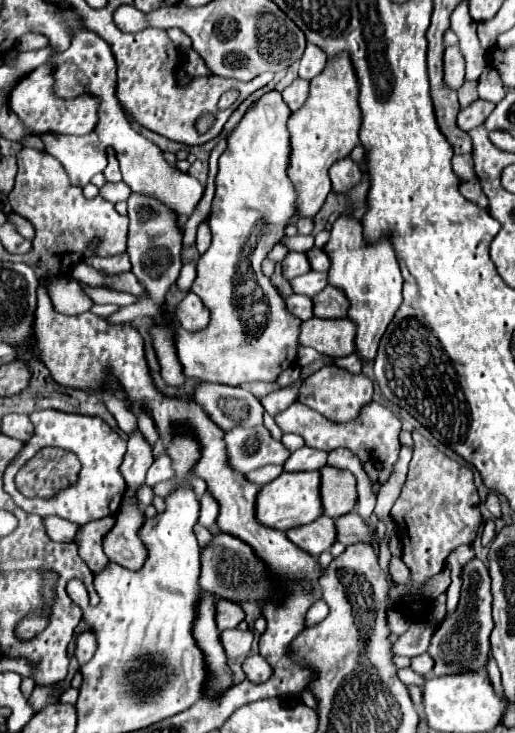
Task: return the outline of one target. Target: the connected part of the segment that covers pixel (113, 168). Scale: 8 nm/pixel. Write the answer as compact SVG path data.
M112 147L106 149L108 154L108 165L104 170L106 182L117 183L122 181L122 174L119 167L119 162L116 158L116 153Z

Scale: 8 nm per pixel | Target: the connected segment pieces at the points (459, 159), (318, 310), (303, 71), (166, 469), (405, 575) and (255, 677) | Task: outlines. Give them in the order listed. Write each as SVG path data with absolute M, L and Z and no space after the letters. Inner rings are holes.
M455 155L455 157L453 157L453 171L455 171L455 175L457 175L461 181L471 181L471 179L475 179L471 155Z
M325 287L321 293L313 297L315 303L315 315L325 319L341 319L349 311L349 299L345 299L345 293L337 287Z
M307 43L307 49L305 49L305 53L301 57L301 65L299 65L299 77L311 81L315 75L319 75L323 71L325 61L327 61L325 51L321 51L317 45Z
M161 453L155 461L153 461L153 465L149 467L149 471L147 471L147 485L149 487L153 487L153 485L157 485L157 483L161 483L161 481L167 481L167 479L173 479L175 477L175 471L173 471L173 467L171 467L171 463L169 463L169 455L165 455L165 453Z
M392 556L389 561L389 575L395 583L410 583L411 581L410 571L407 571L401 556Z
M249 655L243 661L243 671L245 671L247 679L253 683L263 683L271 677L271 667L261 655Z

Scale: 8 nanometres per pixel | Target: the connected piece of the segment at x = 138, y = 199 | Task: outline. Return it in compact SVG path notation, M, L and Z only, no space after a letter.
M133 195L129 197L129 237L127 237L127 255L131 261L131 271L137 275L137 279L145 285L147 297L139 299L137 305L121 307L117 313L107 317L111 323L131 323L137 317L155 317L159 311L159 305L165 301L165 293L175 283L179 271L181 271L181 231L177 227L177 221L173 219L173 211L159 203L157 199L145 197L145 195Z

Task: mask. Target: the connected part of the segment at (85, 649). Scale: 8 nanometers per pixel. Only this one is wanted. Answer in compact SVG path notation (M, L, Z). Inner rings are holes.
M93 631L81 633L77 637L77 649L75 649L75 657L77 657L79 665L85 665L93 657L95 649L97 649L97 637L93 635Z

